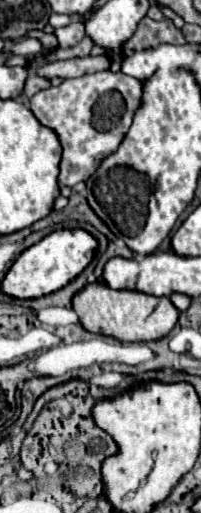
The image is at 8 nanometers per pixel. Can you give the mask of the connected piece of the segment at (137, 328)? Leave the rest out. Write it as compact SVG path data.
M94 281L78 291L72 299L80 325L90 333L110 335L118 341L156 341L166 337L178 323L180 311L168 297L152 297L138 291L112 291L104 283Z

